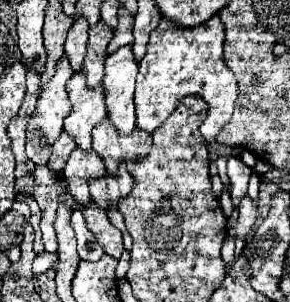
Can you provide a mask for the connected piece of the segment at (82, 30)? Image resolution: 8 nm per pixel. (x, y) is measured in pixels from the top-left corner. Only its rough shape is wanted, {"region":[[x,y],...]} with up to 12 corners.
{"region":[[77,17],[65,41],[73,71],[79,71],[87,53],[89,23]]}

